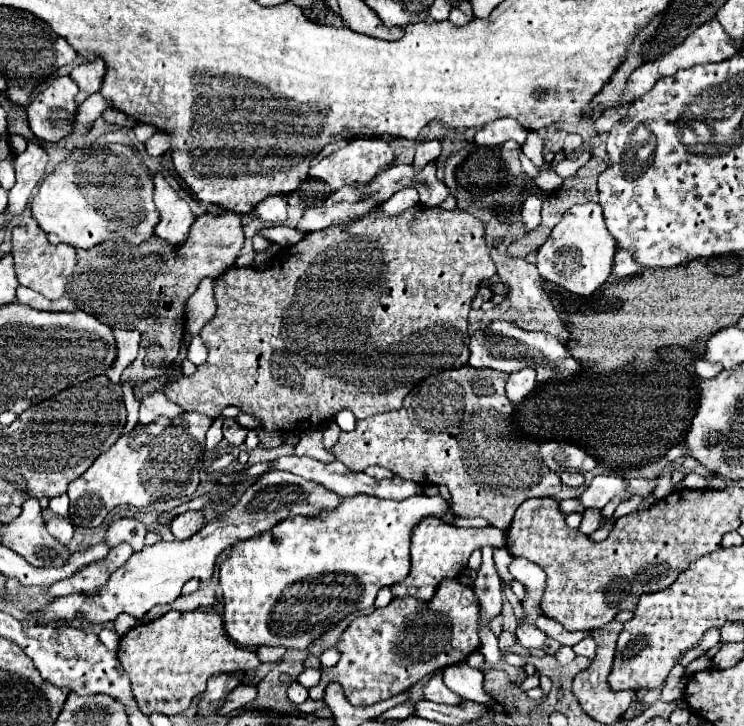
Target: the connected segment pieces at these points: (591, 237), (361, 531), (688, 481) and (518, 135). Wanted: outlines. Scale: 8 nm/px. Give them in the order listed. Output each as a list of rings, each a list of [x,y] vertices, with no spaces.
[[[588,200],[584,204],[574,204],[564,212],[560,224],[552,230],[548,240],[540,246],[536,256],[536,266],[542,278],[574,292],[578,296],[590,296],[598,290],[612,272],[612,258],[616,252],[616,242],[610,236],[600,204]]]
[[[356,494],[356,496],[348,496],[342,498],[342,502],[332,508],[332,510],[322,510],[316,516],[290,516],[284,522],[278,522],[274,528],[266,530],[264,534],[252,536],[248,540],[240,540],[238,544],[234,544],[230,548],[230,556],[226,560],[222,560],[218,576],[220,576],[220,588],[222,588],[222,600],[224,600],[224,628],[226,634],[242,644],[242,646],[284,646],[284,648],[296,648],[296,650],[306,650],[316,638],[320,638],[332,624],[338,624],[340,620],[344,620],[348,614],[354,614],[356,610],[366,610],[374,604],[376,592],[382,586],[392,586],[396,582],[402,582],[408,572],[410,572],[410,532],[414,530],[414,526],[426,518],[426,516],[436,516],[436,518],[444,518],[448,512],[448,502],[442,496],[410,496],[406,500],[386,500],[386,498],[378,498],[378,496],[368,496],[368,494]]]
[[[688,472],[684,476],[684,488],[690,488],[690,490],[700,490],[700,488],[706,488],[706,478],[696,474],[696,472]]]
[[[512,118],[491,122],[477,131],[475,135],[475,143],[481,147],[495,147],[509,140],[516,140],[518,144],[526,140],[524,128]]]

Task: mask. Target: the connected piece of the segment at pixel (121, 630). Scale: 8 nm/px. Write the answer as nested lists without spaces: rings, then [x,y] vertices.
[[[120,614],[116,620],[114,620],[114,630],[118,636],[124,636],[132,626],[138,624],[138,618],[132,618],[128,614]]]

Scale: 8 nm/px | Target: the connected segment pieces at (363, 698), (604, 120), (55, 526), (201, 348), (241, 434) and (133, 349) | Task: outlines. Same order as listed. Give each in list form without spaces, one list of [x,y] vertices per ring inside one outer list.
[[[446,578],[438,584],[436,594],[428,604],[410,596],[394,598],[386,608],[378,608],[372,614],[358,616],[350,622],[350,626],[344,630],[338,642],[338,650],[342,652],[342,658],[334,668],[330,668],[330,672],[326,674],[326,680],[340,682],[352,706],[372,706],[376,702],[388,700],[400,694],[402,690],[408,690],[424,676],[436,670],[442,670],[450,664],[464,662],[474,650],[478,650],[480,618],[482,618],[482,606],[476,600],[474,590],[452,578]]]
[[[624,104],[624,106],[620,106],[620,108],[608,109],[602,112],[602,116],[594,122],[596,132],[598,132],[598,134],[606,134],[606,132],[610,132],[612,126],[614,126],[620,118],[624,118],[624,114],[628,114],[630,106],[632,106],[632,104]]]
[[[52,516],[52,518],[44,520],[44,528],[46,528],[54,538],[58,538],[62,544],[68,544],[68,542],[72,540],[74,528],[72,528],[72,524],[70,524],[68,520],[64,520],[64,518],[60,518],[60,516]]]
[[[194,336],[192,342],[190,342],[190,346],[188,346],[188,360],[194,362],[194,364],[204,364],[206,354],[208,354],[208,350],[206,350],[206,346],[202,344],[200,336]]]
[[[224,418],[224,426],[222,426],[222,432],[224,432],[224,438],[228,440],[228,444],[234,444],[234,446],[240,446],[248,434],[248,428],[240,426],[236,420],[232,418]]]
[[[114,330],[116,338],[116,360],[114,364],[106,370],[106,378],[112,384],[120,382],[122,370],[136,358],[138,354],[138,344],[140,344],[140,334],[136,330]]]

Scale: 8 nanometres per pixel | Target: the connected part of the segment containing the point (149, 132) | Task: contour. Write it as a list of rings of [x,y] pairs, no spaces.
[[[139,123],[135,126],[134,132],[136,138],[144,143],[146,140],[152,137],[157,132],[157,130],[151,125]]]

